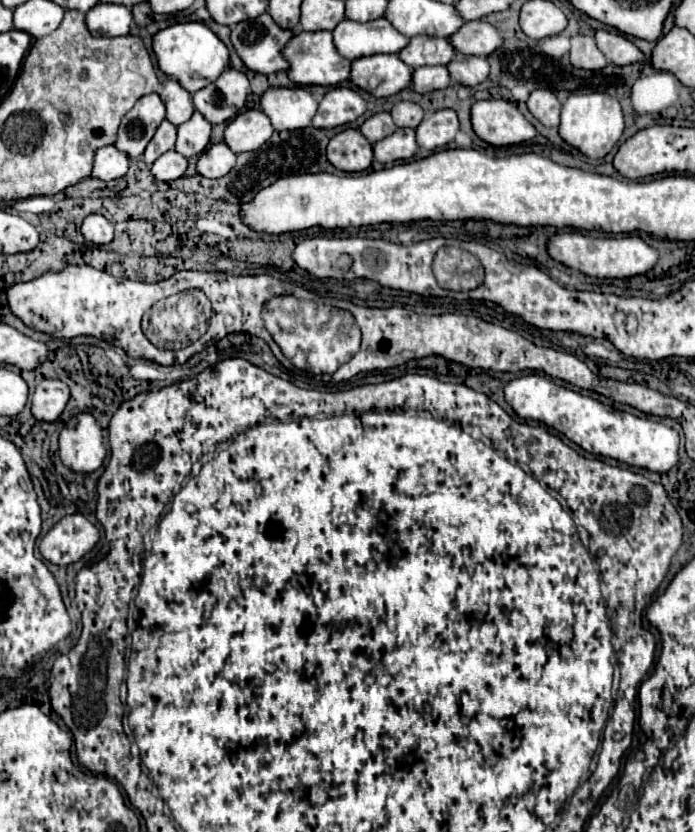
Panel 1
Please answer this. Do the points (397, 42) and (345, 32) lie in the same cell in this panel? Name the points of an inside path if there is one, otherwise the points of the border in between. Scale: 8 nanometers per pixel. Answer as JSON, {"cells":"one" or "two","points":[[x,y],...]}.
{"cells":"one","points":[[369,40]]}

